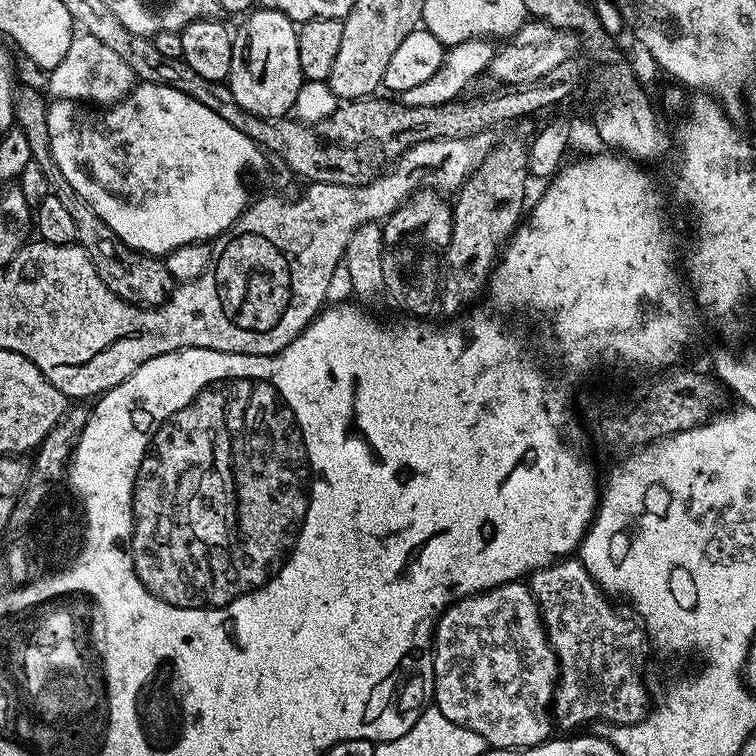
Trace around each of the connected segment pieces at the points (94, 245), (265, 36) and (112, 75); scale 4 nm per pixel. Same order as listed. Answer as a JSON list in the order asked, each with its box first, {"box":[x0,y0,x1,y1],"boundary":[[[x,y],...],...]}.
[{"box":[12,87,177,308],"boundary":[[[17,87],[12,94],[12,119],[15,127],[20,128],[22,134],[26,134],[26,143],[30,145],[32,163],[38,166],[38,170],[42,170],[42,174],[46,174],[49,193],[56,196],[58,202],[62,202],[62,207],[74,218],[78,226],[76,239],[80,247],[86,250],[86,254],[90,254],[102,282],[106,282],[110,291],[118,294],[118,298],[126,302],[139,304],[145,308],[159,308],[161,304],[165,304],[170,299],[172,291],[177,286],[177,281],[172,279],[170,270],[166,270],[161,257],[148,256],[144,252],[135,252],[133,248],[126,247],[113,234],[110,226],[106,226],[106,222],[102,222],[102,218],[94,214],[94,210],[80,197],[78,190],[74,190],[74,186],[70,186],[70,182],[62,178],[62,170],[58,170],[58,162],[54,162],[52,157],[50,126],[48,125],[49,101],[41,89],[40,92],[36,88]]]},{"box":[227,7,305,120],"boundary":[[[261,7],[247,13],[241,20],[244,21],[241,22],[240,29],[235,29],[232,37],[232,57],[227,86],[233,91],[234,99],[242,110],[268,120],[287,117],[292,112],[294,98],[298,98],[298,90],[305,81],[302,65],[298,62],[297,25],[290,18],[286,18],[286,14]]]},{"box":[47,34,137,106],"boundary":[[[76,34],[70,42],[66,58],[47,73],[49,97],[58,100],[87,102],[92,106],[111,106],[120,103],[137,83],[137,78],[118,55],[103,42],[87,34]]]}]

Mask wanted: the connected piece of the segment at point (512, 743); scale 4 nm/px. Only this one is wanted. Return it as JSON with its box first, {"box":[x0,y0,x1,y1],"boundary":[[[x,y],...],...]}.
{"box":[434,582,558,748],"boundary":[[[517,582],[489,588],[476,596],[467,596],[444,609],[436,623],[434,647],[434,707],[442,710],[450,722],[482,734],[485,745],[493,748],[533,748],[553,735],[550,719],[552,693],[556,691],[558,665],[548,642],[544,618],[532,589]]]}

